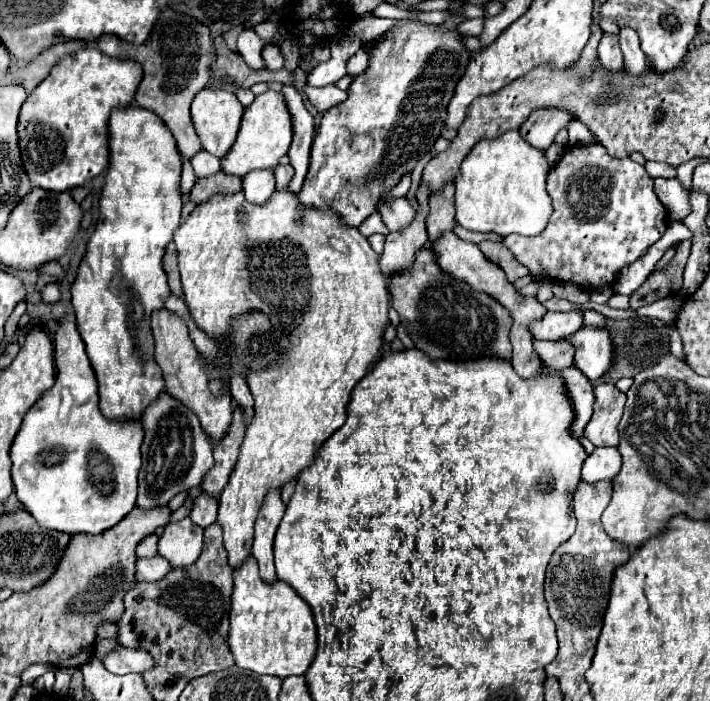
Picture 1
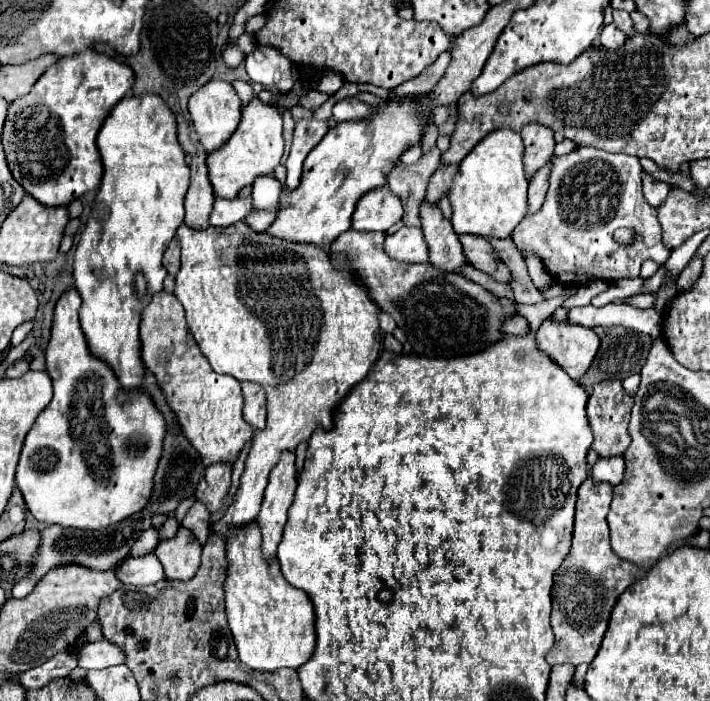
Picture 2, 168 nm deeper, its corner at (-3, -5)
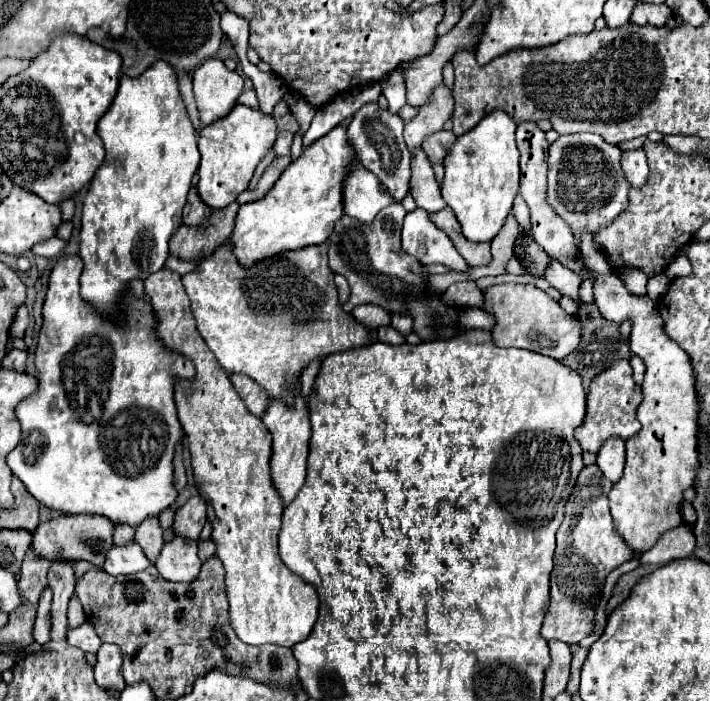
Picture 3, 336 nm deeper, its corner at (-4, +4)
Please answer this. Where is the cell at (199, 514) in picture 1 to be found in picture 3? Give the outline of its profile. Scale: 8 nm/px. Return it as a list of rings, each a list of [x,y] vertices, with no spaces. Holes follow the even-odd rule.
[[[200,496],[190,498],[174,516],[172,530],[180,538],[198,540],[202,528],[206,524],[206,504]]]

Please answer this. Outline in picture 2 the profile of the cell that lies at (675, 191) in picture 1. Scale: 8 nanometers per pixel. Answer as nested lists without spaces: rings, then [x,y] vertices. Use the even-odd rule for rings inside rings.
[[[643,173],[643,195],[645,195],[645,199],[647,199],[649,205],[659,207],[667,199],[669,191],[671,191],[671,185],[669,183],[655,181],[651,175]]]

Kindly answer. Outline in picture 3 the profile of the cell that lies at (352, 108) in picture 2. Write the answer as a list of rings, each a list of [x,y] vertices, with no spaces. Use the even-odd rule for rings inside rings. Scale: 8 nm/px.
[[[376,102],[364,104],[352,116],[352,122],[348,126],[348,142],[354,150],[356,160],[378,176],[378,180],[384,184],[384,188],[388,188],[394,202],[402,202],[402,198],[408,194],[408,180],[410,180],[412,154],[406,148],[402,130],[404,130],[404,122],[400,120],[400,116],[390,114],[388,110],[382,110]]]

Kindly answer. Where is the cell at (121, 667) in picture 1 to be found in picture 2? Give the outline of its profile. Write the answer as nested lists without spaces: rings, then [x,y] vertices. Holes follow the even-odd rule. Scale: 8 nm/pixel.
[[[107,639],[85,643],[77,655],[79,667],[83,669],[107,669],[115,665],[125,665],[127,657],[123,657],[123,651],[117,645],[111,645]]]

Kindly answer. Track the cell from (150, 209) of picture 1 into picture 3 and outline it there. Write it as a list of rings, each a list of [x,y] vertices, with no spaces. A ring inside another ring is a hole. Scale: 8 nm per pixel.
[[[160,60],[160,64],[152,64],[148,72],[142,72],[136,78],[120,76],[118,94],[110,110],[98,122],[98,136],[104,142],[106,158],[96,170],[84,198],[80,230],[80,256],[84,260],[80,294],[100,312],[112,314],[112,308],[118,308],[120,296],[132,278],[146,278],[164,268],[168,258],[168,240],[182,224],[186,194],[200,162],[198,136],[194,134],[196,130],[188,118],[186,104],[178,90],[176,72],[170,64]]]

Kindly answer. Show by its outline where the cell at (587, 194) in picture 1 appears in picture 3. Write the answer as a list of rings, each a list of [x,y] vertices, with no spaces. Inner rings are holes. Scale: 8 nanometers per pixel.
[[[566,134],[558,136],[556,142],[550,144],[550,156],[548,156],[548,202],[552,208],[570,224],[574,230],[576,242],[580,242],[580,234],[584,228],[588,228],[592,234],[598,228],[604,228],[610,224],[610,220],[616,218],[626,206],[628,206],[628,190],[630,184],[624,178],[624,172],[620,168],[620,156],[622,150],[614,144],[608,144],[598,134]]]

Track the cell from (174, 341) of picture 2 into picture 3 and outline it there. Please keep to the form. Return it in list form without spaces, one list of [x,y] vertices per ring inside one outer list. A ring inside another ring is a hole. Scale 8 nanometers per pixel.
[[[162,268],[144,280],[144,290],[152,302],[158,318],[158,334],[172,350],[188,356],[196,366],[196,378],[192,382],[178,380],[174,388],[176,408],[180,424],[190,440],[194,480],[200,496],[208,506],[208,522],[212,524],[212,542],[216,544],[216,556],[222,560],[226,570],[226,594],[230,600],[230,624],[236,636],[252,646],[258,644],[278,644],[292,648],[296,642],[304,640],[318,618],[318,594],[300,576],[290,572],[278,554],[278,532],[280,516],[284,504],[272,488],[272,476],[268,476],[268,456],[272,456],[272,436],[264,422],[248,412],[238,392],[234,390],[230,376],[220,368],[216,356],[208,352],[204,338],[196,332],[196,320],[192,320],[192,306],[188,304],[188,294],[180,284],[182,276],[178,272]]]

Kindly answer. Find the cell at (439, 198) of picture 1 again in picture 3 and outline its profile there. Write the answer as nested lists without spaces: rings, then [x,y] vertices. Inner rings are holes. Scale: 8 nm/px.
[[[440,130],[440,132],[434,132],[432,136],[428,136],[428,140],[424,140],[422,148],[424,152],[428,154],[430,162],[442,162],[444,156],[446,156],[446,148],[456,140],[454,132],[448,132],[448,130]]]

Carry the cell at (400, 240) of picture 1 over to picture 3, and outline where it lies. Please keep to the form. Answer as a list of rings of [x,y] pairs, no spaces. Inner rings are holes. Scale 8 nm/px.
[[[440,84],[438,88],[434,88],[428,104],[420,106],[418,114],[404,128],[404,138],[406,138],[408,150],[420,148],[422,140],[428,134],[442,130],[444,122],[452,116],[452,110],[454,110],[452,92],[444,84]]]

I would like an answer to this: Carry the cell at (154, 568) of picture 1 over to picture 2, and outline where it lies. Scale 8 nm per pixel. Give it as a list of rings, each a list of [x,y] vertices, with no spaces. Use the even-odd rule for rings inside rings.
[[[155,553],[145,557],[127,557],[127,563],[123,563],[117,575],[127,585],[153,585],[165,579],[163,565]]]

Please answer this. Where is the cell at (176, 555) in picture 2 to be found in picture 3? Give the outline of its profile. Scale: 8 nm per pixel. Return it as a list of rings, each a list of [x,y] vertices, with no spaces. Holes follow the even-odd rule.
[[[172,538],[162,546],[160,556],[156,558],[154,566],[158,568],[158,572],[164,580],[192,582],[192,580],[196,580],[200,566],[202,566],[196,550],[198,550],[196,540]]]

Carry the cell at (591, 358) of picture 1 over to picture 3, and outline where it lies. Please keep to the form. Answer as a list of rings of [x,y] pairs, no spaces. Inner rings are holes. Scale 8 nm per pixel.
[[[518,282],[494,284],[482,290],[482,294],[484,294],[482,310],[494,316],[494,326],[490,332],[492,342],[496,346],[524,348],[550,356],[554,360],[564,360],[572,350],[580,346],[582,336],[580,322],[574,316],[568,316],[556,300],[552,300],[546,292],[536,288],[534,284],[518,284]]]

